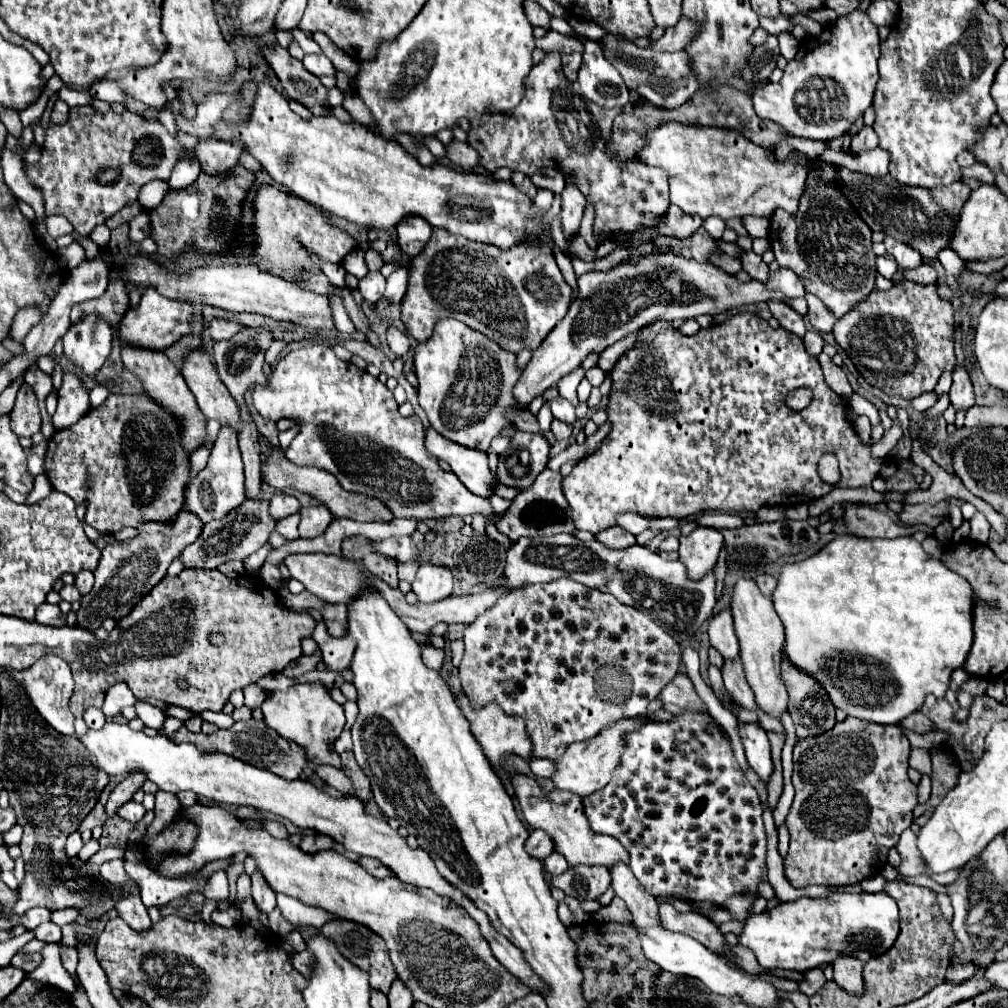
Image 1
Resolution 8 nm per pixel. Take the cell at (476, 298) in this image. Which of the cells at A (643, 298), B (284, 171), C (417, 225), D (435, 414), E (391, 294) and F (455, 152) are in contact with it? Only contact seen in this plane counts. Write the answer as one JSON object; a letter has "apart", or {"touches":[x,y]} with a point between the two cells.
{"A":{"touches":[555,324]},"B":{"touches":[479,241]},"C":{"touches":[425,244]},"D":{"touches":[471,329]},"E":{"touches":[407,280]},"F":"apart"}

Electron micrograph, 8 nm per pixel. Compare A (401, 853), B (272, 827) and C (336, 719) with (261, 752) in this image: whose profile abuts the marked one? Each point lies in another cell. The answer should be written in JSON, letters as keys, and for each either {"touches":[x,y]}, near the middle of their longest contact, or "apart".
{"A":{"touches":[233,757]},"B":"apart","C":{"touches":[286,739]}}

